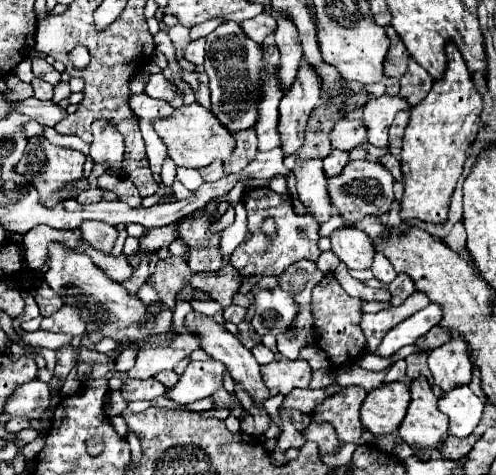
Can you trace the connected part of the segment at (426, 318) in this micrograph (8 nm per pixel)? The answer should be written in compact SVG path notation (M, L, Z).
M430 303L422 311L414 313L412 317L408 317L406 321L398 323L394 329L390 329L374 353L380 357L394 355L400 347L410 345L418 337L428 333L434 325L440 323L440 319L442 319L442 307L438 303Z

